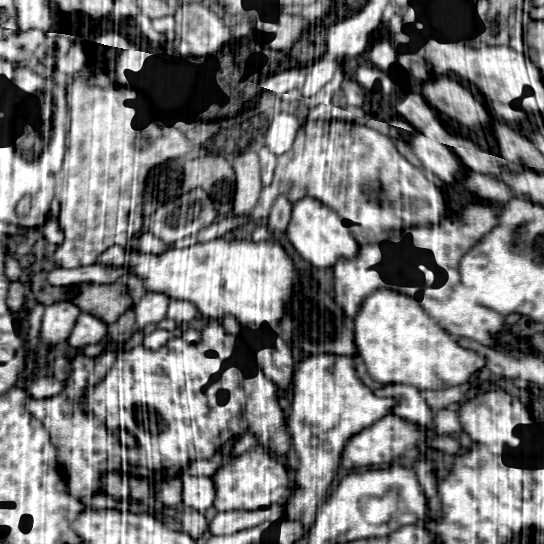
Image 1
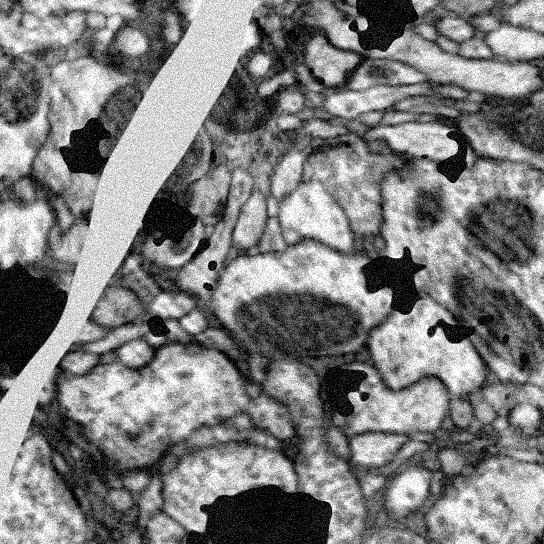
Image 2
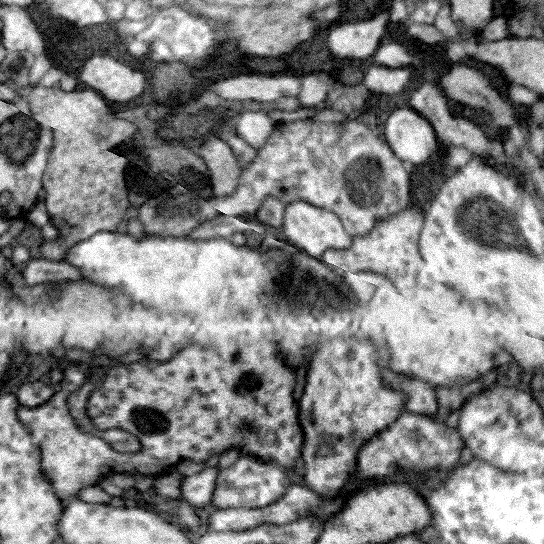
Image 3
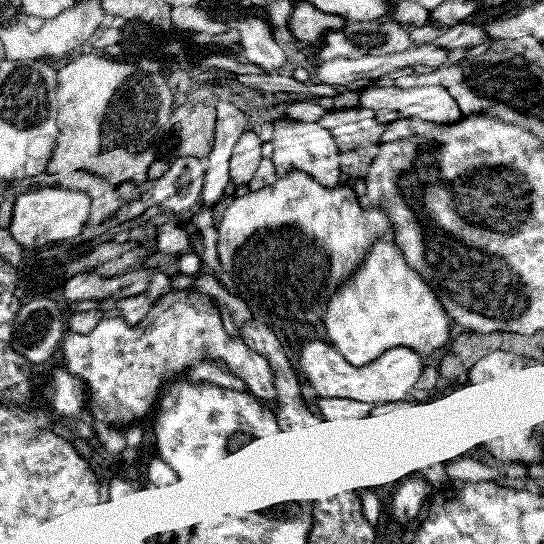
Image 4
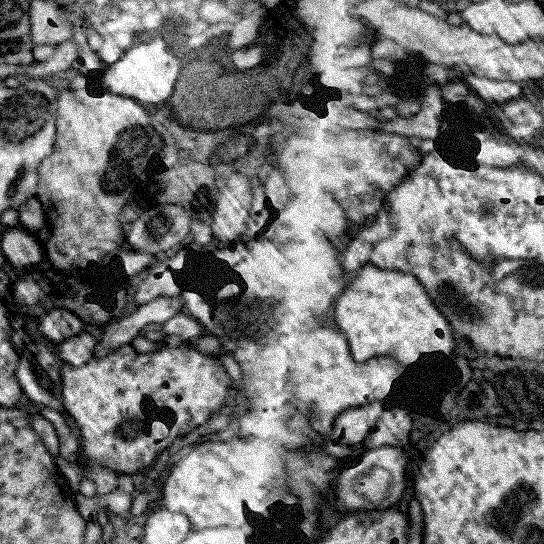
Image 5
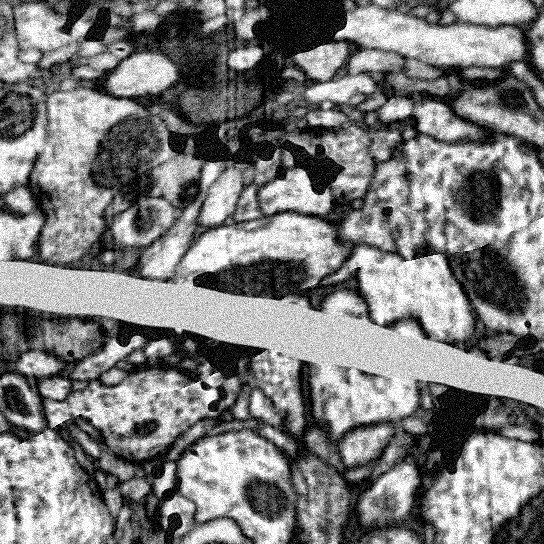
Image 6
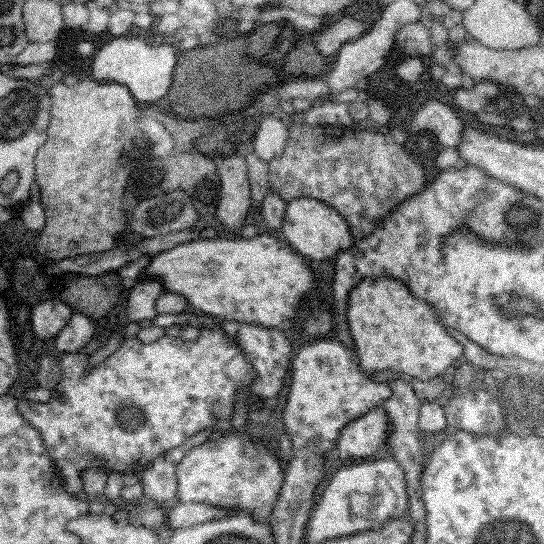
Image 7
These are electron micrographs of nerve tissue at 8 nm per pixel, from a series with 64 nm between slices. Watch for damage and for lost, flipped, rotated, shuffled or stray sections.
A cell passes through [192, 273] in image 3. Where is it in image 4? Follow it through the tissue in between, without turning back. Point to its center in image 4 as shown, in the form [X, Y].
[288, 242]

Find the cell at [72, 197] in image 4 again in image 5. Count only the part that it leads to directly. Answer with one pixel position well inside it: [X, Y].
[25, 250]

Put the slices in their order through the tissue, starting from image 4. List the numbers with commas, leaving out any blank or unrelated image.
4, 2, 6, 5, 7, 1, 3

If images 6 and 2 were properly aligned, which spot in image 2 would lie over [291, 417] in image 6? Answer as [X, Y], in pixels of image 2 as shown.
[303, 425]

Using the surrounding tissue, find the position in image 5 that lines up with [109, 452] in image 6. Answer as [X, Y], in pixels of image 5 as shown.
[89, 455]

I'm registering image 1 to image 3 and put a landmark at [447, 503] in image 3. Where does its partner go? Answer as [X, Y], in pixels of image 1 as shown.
[457, 491]

